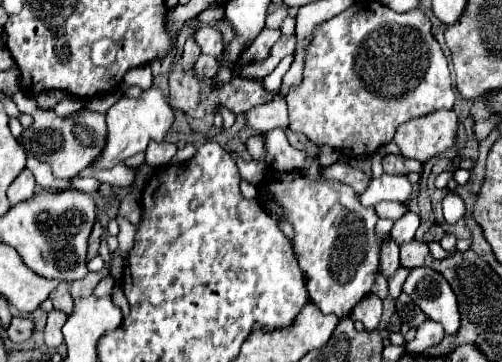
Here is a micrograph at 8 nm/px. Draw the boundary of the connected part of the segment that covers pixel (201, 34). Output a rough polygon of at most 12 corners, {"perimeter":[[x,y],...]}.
{"perimeter":[[204,25],[196,31],[196,43],[204,55],[222,57],[222,33]]}

